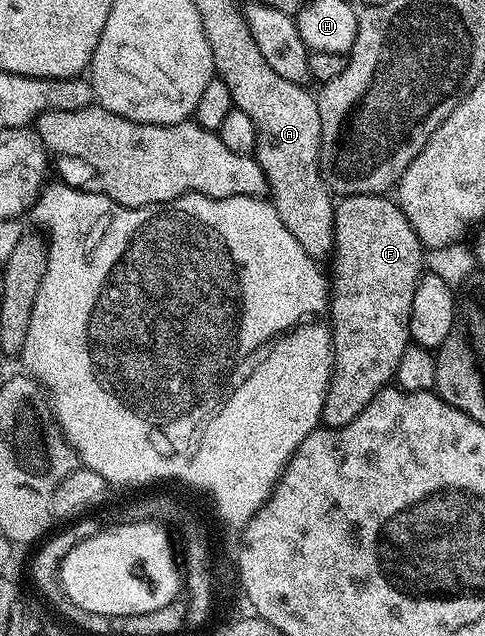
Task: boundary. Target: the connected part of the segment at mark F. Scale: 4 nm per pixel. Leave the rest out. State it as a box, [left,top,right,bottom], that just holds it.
[323,193,426,429]

